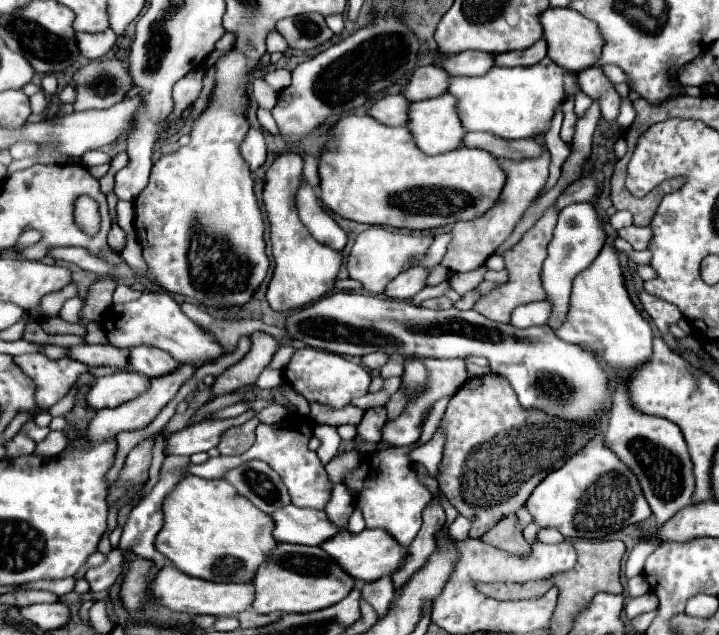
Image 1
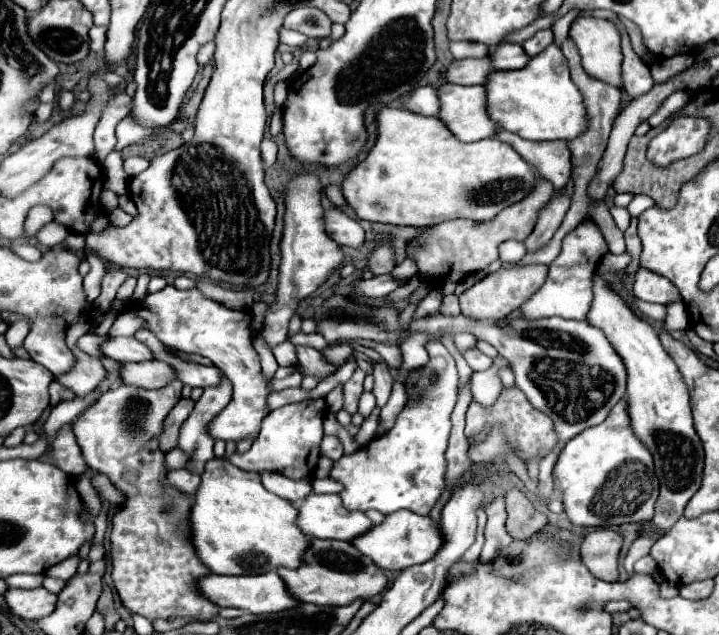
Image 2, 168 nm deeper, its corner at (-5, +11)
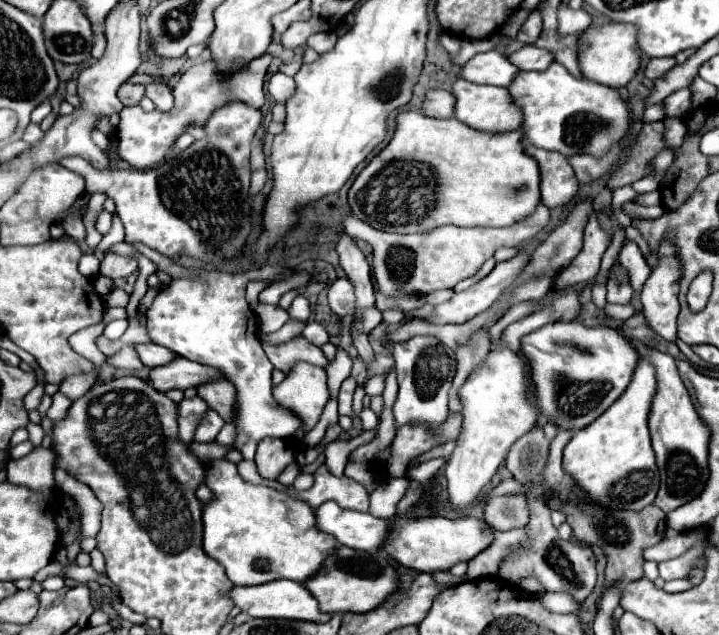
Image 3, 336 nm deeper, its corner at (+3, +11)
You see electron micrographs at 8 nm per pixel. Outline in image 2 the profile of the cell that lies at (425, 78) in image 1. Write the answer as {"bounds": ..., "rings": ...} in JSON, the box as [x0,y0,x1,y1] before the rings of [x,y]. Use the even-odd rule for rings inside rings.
{"bounds":[448,57,494,85],"rings":[[[490,57],[460,59],[450,65],[448,81],[458,85],[486,85],[490,73],[494,73]]]}

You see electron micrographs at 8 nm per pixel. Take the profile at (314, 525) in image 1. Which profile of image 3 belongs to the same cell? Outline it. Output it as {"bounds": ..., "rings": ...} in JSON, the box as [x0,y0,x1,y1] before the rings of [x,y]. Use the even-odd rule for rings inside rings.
{"bounds":[316,501,388,551],"rings":[[[326,501],[316,511],[316,527],[328,535],[332,535],[340,545],[362,549],[362,551],[376,551],[386,533],[388,523],[382,519],[372,517],[370,513],[360,513],[352,509],[340,509],[334,501]]]}

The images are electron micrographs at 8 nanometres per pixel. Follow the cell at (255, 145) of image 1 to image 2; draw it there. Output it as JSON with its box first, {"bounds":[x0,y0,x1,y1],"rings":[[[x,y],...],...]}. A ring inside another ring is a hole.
{"bounds":[262,137,276,169],"rings":[[[268,137],[262,141],[262,161],[264,161],[266,169],[276,163],[276,143]]]}

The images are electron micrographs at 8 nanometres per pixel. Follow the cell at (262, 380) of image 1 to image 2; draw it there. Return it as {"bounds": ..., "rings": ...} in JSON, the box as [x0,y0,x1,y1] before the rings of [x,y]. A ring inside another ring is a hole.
{"bounds":[272,341,298,367],"rings":[[[289,341],[277,345],[272,352],[278,365],[282,365],[282,367],[290,367],[298,362],[295,346]]]}

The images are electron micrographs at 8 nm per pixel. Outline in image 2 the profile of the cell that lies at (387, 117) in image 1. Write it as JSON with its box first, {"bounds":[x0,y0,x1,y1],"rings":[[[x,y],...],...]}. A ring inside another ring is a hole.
{"bounds":[404,87,440,115],"rings":[[[418,87],[404,99],[404,107],[418,115],[438,115],[440,113],[438,91],[434,87]]]}

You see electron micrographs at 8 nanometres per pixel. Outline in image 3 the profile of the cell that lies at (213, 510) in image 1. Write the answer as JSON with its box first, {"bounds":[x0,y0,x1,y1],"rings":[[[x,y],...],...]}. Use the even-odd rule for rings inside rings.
{"bounds":[202,459,336,585],"rings":[[[216,459],[208,463],[204,483],[212,491],[212,499],[204,505],[202,511],[204,553],[224,567],[228,579],[234,585],[260,585],[274,579],[292,579],[302,583],[310,575],[314,575],[320,569],[322,561],[332,553],[332,549],[336,549],[336,541],[314,527],[312,507],[296,497],[290,497],[284,491],[244,481],[238,475],[234,463],[226,459]]]}

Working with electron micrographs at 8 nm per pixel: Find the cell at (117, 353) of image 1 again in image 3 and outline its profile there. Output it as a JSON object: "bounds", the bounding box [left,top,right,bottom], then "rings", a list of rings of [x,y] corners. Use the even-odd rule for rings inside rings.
{"bounds":[134,343,176,367],"rings":[[[148,343],[148,345],[134,345],[140,361],[148,367],[156,367],[156,365],[164,365],[164,363],[170,363],[176,355],[162,347],[162,345],[156,345],[156,343]]]}

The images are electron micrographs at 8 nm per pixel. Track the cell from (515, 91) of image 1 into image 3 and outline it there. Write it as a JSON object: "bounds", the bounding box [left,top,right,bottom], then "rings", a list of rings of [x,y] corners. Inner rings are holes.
{"bounds":[508,61,630,157],"rings":[[[552,61],[552,65],[540,73],[540,71],[520,71],[520,77],[512,81],[508,87],[508,93],[512,97],[512,103],[520,109],[522,113],[522,137],[524,141],[530,141],[530,145],[548,149],[548,151],[558,151],[564,157],[576,155],[576,153],[590,153],[590,155],[602,155],[608,151],[612,143],[618,143],[630,127],[630,111],[626,101],[618,95],[616,89],[610,89],[606,85],[598,85],[590,79],[576,79],[572,77],[566,67],[560,63]]]}

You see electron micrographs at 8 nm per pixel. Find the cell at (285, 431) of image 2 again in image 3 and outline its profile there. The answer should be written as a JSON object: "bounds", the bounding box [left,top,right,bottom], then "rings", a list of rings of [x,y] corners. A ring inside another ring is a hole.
{"bounds":[274,363,328,443],"rings":[[[298,363],[296,369],[274,387],[274,399],[280,407],[292,411],[300,419],[300,429],[292,435],[296,443],[318,423],[318,417],[328,403],[326,371],[308,363]]]}

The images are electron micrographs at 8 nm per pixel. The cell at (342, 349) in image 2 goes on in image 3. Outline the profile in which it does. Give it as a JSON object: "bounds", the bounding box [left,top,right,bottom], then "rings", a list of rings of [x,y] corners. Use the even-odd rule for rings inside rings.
{"bounds":[264,337,330,375],"rings":[[[294,337],[288,343],[282,343],[276,347],[264,345],[264,351],[266,351],[270,363],[276,369],[280,369],[284,375],[288,375],[298,361],[304,361],[304,363],[310,363],[316,367],[326,367],[330,363],[326,359],[326,355],[322,353],[322,349],[308,343],[304,337]]]}

